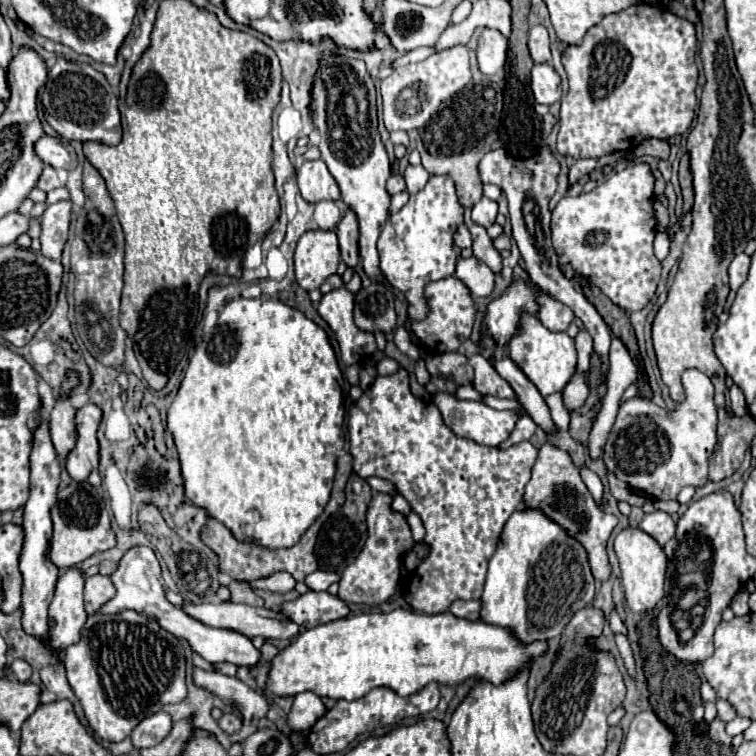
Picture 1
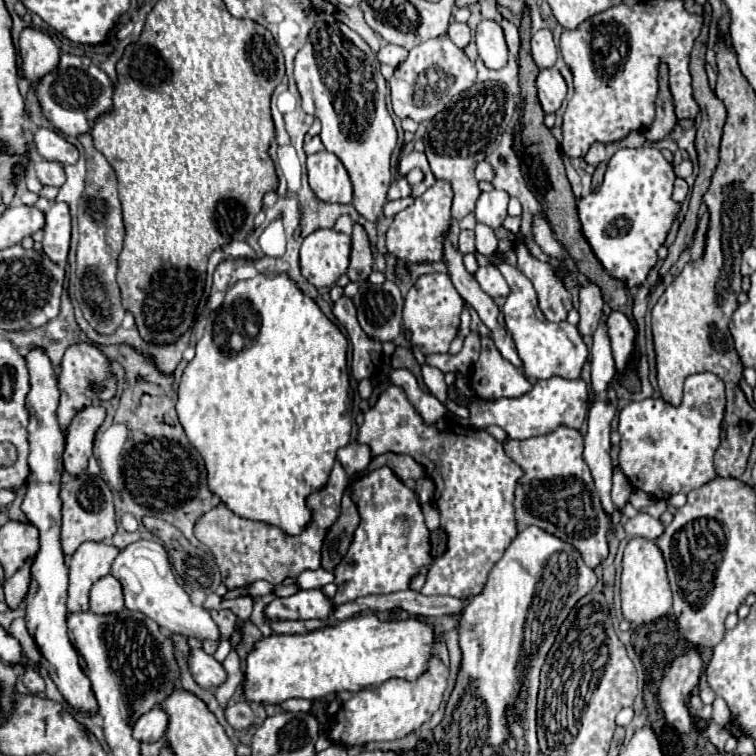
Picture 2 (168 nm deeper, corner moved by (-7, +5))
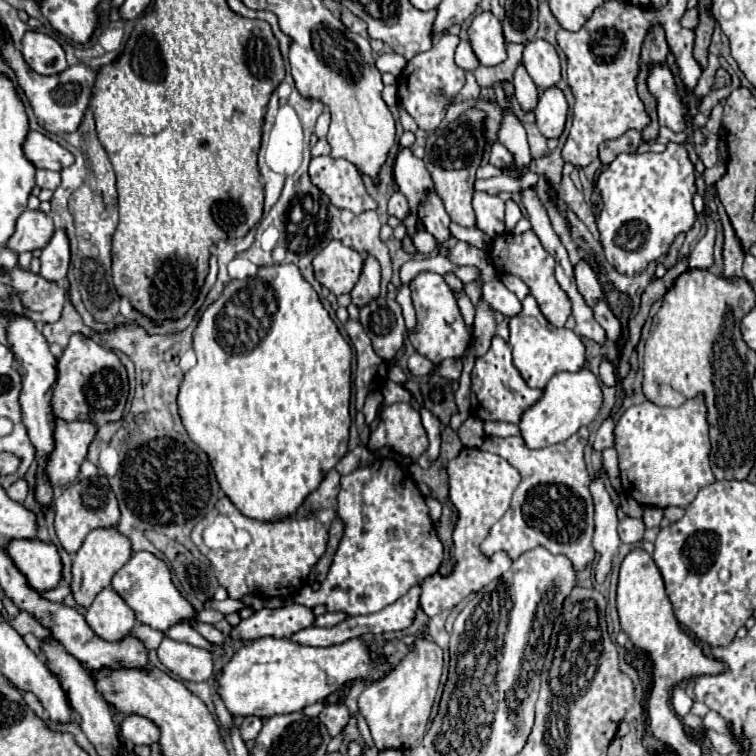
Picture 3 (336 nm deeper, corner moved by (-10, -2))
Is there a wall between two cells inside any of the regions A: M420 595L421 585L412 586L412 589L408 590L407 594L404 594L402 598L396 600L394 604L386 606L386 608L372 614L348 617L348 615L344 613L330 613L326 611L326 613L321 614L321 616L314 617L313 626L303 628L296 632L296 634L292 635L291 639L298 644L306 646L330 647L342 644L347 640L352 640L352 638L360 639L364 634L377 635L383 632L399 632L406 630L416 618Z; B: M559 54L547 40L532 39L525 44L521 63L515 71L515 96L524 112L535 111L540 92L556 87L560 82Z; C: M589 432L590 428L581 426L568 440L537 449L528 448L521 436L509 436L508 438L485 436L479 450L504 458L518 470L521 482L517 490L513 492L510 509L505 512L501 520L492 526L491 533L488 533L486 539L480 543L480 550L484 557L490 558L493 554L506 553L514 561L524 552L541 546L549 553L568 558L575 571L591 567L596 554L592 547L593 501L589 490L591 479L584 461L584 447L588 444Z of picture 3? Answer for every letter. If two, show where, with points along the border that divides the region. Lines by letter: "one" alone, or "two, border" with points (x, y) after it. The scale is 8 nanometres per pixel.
A: two, border (348, 617), (329, 627), (313, 625)
B: two, border (520, 63), (529, 77), (540, 91)
C: one

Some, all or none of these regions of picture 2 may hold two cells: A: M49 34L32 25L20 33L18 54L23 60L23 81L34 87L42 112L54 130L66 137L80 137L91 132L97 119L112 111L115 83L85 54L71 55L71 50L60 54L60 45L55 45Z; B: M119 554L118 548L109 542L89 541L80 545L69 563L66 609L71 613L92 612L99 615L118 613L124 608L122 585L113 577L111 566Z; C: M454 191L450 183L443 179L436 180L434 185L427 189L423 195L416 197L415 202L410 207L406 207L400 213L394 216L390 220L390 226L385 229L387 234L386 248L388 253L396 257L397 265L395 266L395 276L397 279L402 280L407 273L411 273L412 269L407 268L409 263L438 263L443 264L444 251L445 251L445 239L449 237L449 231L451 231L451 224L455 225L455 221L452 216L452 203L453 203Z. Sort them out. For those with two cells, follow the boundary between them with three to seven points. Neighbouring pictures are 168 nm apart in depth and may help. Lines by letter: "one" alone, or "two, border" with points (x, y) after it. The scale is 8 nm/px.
A: two, border (60, 54), (58, 63), (33, 86)
B: two, border (109, 574), (102, 575), (90, 587), (90, 611)
C: one

